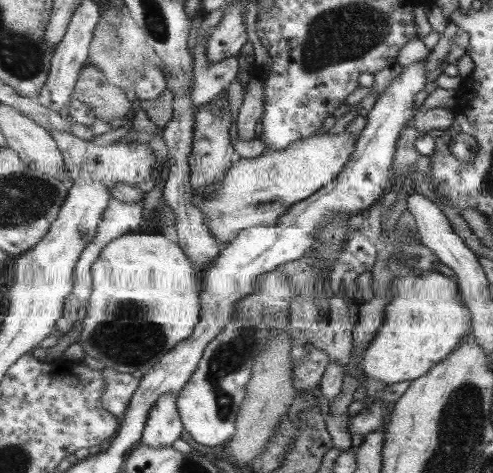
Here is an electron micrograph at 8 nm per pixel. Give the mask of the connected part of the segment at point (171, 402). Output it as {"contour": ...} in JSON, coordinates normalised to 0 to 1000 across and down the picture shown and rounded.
{"contour":[[[341,833],[316,852],[296,911],[290,915],[288,939],[304,945],[347,945],[373,913],[373,888],[365,882],[365,833]]]}

